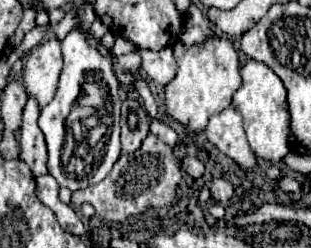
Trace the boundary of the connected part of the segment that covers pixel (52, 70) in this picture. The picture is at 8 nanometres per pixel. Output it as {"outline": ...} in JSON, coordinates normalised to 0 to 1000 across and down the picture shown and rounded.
{"outline":[[[161,153],[154,169],[90,210],[77,250],[71,339],[84,355],[84,379],[116,395],[129,435],[167,411],[193,282],[199,282],[199,210],[186,153]]]}

